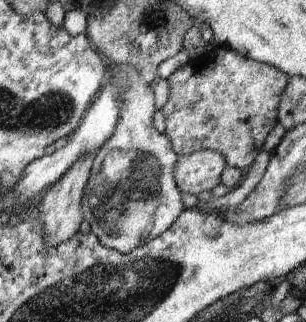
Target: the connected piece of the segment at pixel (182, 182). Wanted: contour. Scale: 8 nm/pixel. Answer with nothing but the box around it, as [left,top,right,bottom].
[174,151,226,195]

